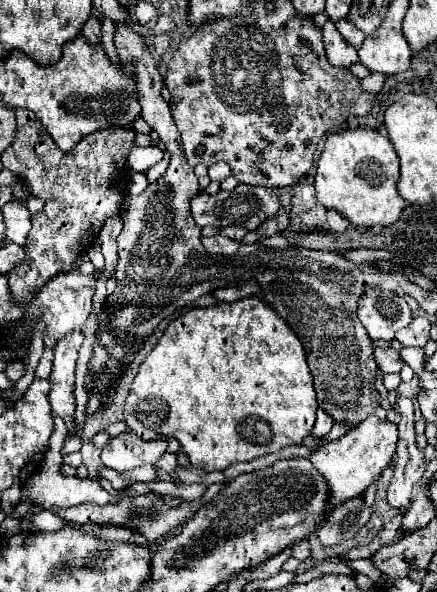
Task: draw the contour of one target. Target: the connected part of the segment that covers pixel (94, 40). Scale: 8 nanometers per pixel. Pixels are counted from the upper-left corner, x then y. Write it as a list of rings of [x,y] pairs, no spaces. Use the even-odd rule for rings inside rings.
[[[89,17],[87,23],[83,25],[83,29],[81,29],[79,35],[85,37],[91,45],[99,45],[99,43],[101,43],[101,37],[103,37],[103,25],[101,25],[101,19]]]

